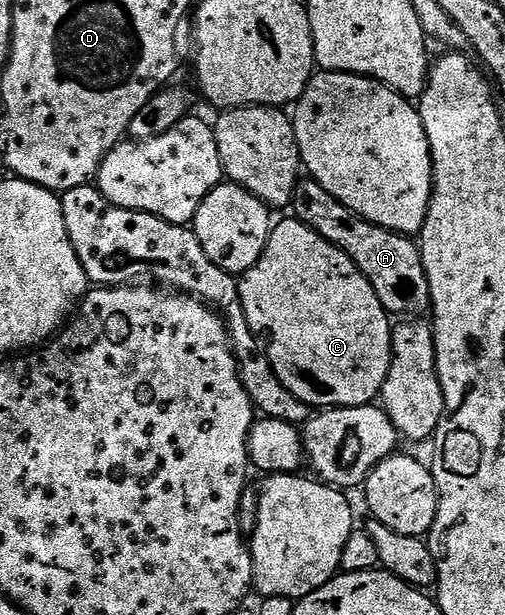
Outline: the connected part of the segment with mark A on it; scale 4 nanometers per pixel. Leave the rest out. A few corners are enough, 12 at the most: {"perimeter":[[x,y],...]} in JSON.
{"perimeter":[[312,178],[291,212],[346,252],[386,312],[430,311],[421,249]]}

